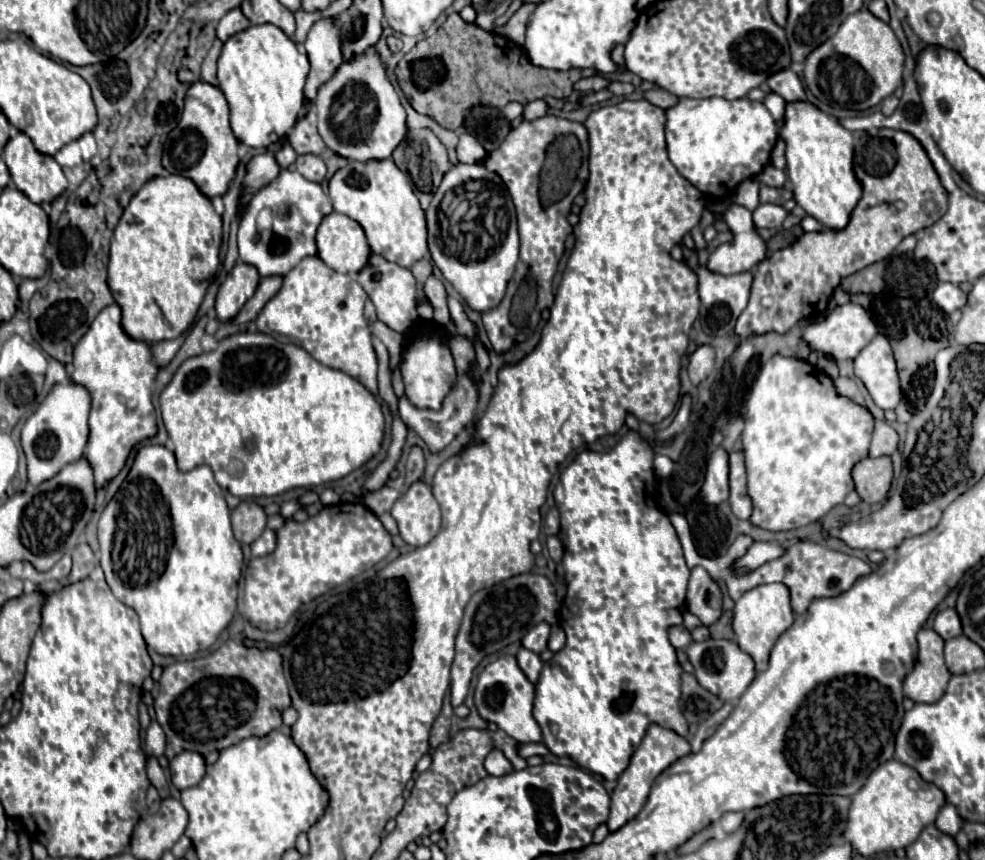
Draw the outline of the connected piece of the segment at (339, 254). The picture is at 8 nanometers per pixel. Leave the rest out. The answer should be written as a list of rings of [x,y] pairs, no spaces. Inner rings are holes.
[[[336,211],[324,217],[316,241],[318,257],[338,273],[356,275],[368,263],[368,253],[372,253],[364,229]]]

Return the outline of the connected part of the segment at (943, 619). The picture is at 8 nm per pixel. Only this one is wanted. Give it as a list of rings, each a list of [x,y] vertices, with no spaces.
[[[944,609],[934,617],[934,631],[942,639],[952,639],[962,635],[962,625],[960,625],[956,609]]]

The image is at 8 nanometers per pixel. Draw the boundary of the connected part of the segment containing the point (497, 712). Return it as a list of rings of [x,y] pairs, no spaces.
[[[504,655],[498,661],[490,663],[478,677],[478,685],[474,691],[476,709],[482,719],[496,723],[502,731],[506,731],[518,743],[536,743],[542,741],[542,731],[532,717],[534,703],[534,685],[526,679],[522,669],[516,663],[516,657]]]

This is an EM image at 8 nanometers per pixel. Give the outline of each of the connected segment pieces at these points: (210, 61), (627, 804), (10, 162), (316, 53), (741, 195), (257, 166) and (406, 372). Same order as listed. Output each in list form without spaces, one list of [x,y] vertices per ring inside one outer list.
[[[216,39],[210,53],[206,55],[204,63],[202,63],[202,79],[210,85],[218,85],[218,79],[216,79],[216,61],[220,57],[220,51],[222,51],[222,41]]]
[[[652,725],[646,733],[646,737],[642,739],[640,747],[636,749],[636,753],[630,759],[628,769],[620,775],[616,789],[612,791],[612,807],[610,807],[610,817],[608,817],[608,829],[616,831],[620,827],[624,827],[628,821],[632,821],[632,817],[636,817],[636,813],[640,813],[640,809],[644,807],[644,801],[648,799],[650,787],[654,783],[654,779],[674,761],[678,761],[680,757],[690,753],[690,745],[684,737],[680,737],[678,733],[664,729],[660,725]]]
[[[16,133],[4,147],[2,151],[2,157],[4,157],[4,163],[8,165],[8,171],[10,171],[10,177],[12,177],[12,183],[18,191],[22,191],[32,203],[44,203],[44,201],[54,201],[58,195],[62,195],[66,191],[66,177],[62,173],[62,167],[48,155],[40,155],[30,137],[24,135],[24,133]]]
[[[322,19],[314,23],[304,43],[308,59],[310,59],[310,75],[304,87],[304,99],[314,105],[316,93],[324,81],[332,79],[332,73],[342,65],[340,41],[336,39],[336,29],[332,19]]]
[[[752,177],[752,179],[746,179],[738,185],[736,189],[736,195],[734,195],[734,201],[750,211],[754,211],[760,203],[758,203],[758,189],[760,189],[760,183]]]
[[[268,153],[256,155],[248,163],[248,171],[246,171],[246,177],[244,177],[244,193],[242,193],[240,203],[246,205],[252,197],[252,193],[256,193],[256,189],[268,185],[270,181],[274,181],[278,173],[280,173],[280,167],[278,167],[278,163],[272,155],[268,155]]]
[[[434,327],[434,337],[424,339],[420,333],[416,333],[414,341],[408,343],[410,347],[404,349],[402,357],[402,377],[406,385],[406,395],[408,399],[420,407],[420,409],[440,409],[444,397],[448,395],[454,379],[456,379],[456,369],[454,369],[454,359],[450,349],[444,345],[444,335],[438,327]]]

